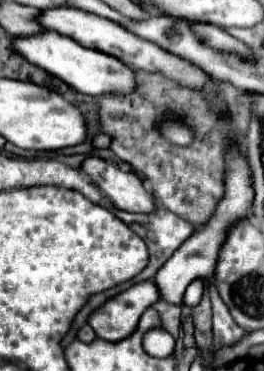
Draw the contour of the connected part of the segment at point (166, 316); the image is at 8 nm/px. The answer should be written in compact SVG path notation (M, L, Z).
M157 301L153 309L161 315L161 325L177 339L181 329L181 306L167 303L167 301Z

